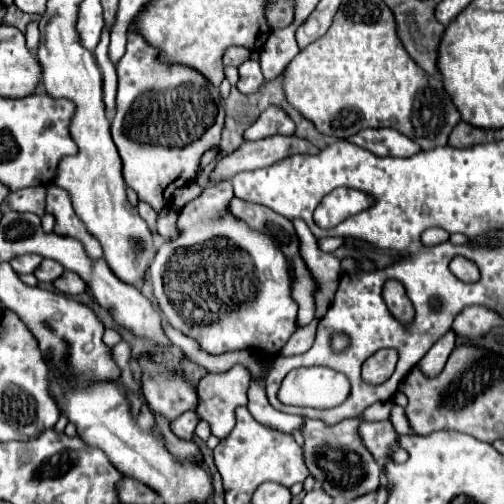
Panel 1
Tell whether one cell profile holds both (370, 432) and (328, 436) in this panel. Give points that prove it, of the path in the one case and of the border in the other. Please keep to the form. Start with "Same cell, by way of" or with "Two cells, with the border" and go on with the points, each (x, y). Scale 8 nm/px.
Two cells, with the border (383, 421), (359, 422), (357, 430), (361, 444), (372, 454), (376, 463), (383, 466)

